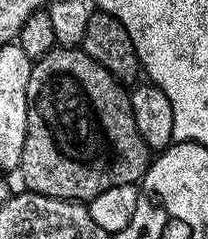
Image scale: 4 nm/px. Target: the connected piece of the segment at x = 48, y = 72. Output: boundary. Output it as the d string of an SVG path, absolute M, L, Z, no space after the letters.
M57 46L32 65L28 83L28 125L26 142L18 169L24 175L23 187L59 200L87 202L110 186L139 185L150 163L150 150L134 126L134 110L129 89L115 80L80 46Z

